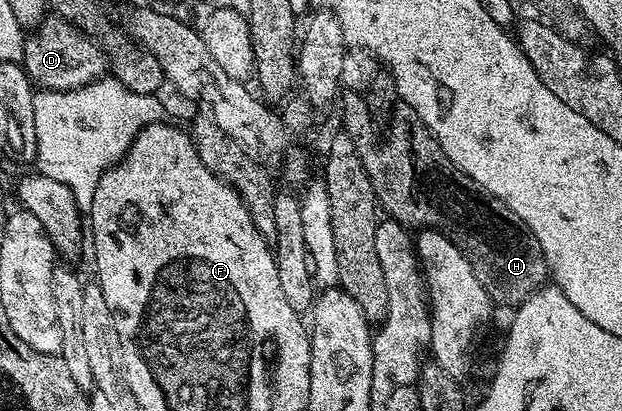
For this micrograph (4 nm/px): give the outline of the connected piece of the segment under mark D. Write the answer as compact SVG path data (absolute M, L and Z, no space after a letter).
M46 16L37 26L32 27L24 41L23 69L34 87L42 90L74 90L106 77L105 51L67 20Z

